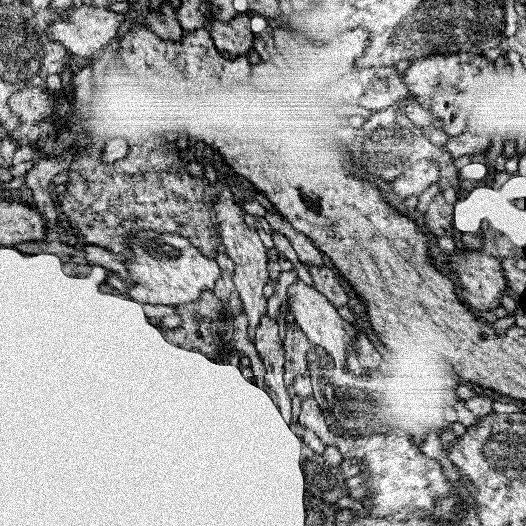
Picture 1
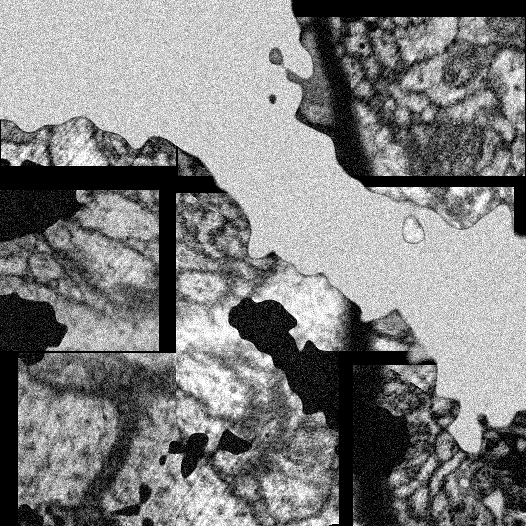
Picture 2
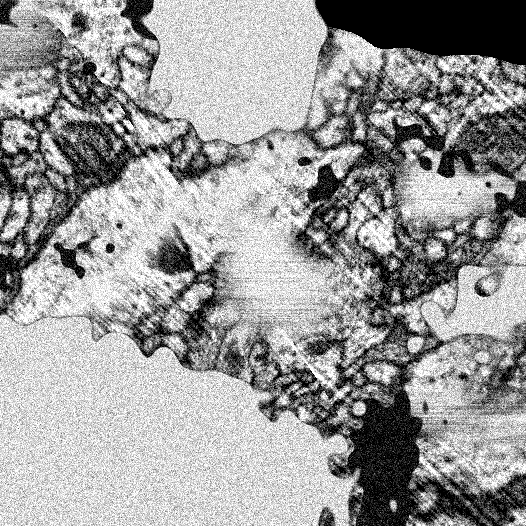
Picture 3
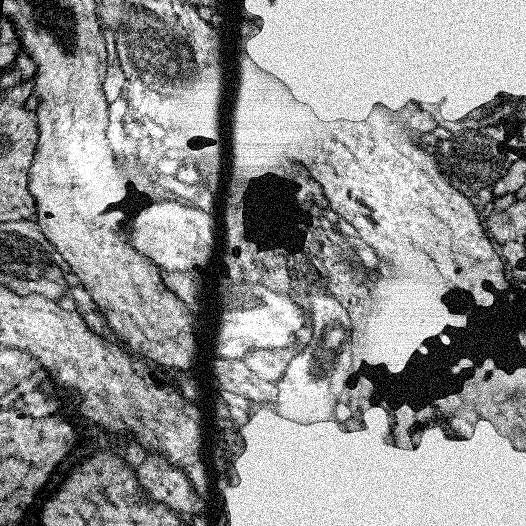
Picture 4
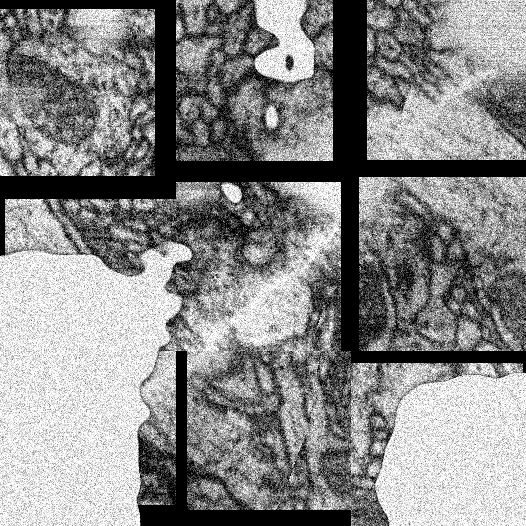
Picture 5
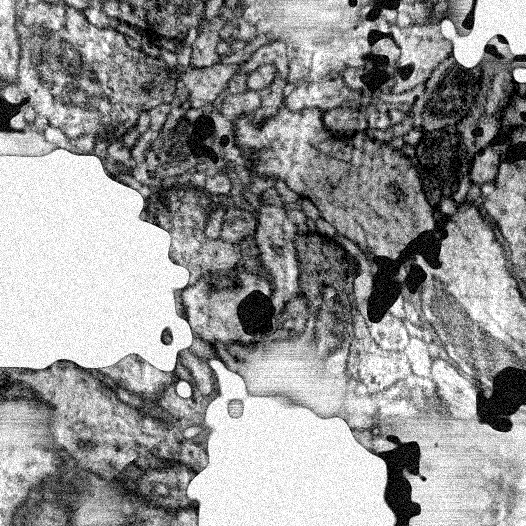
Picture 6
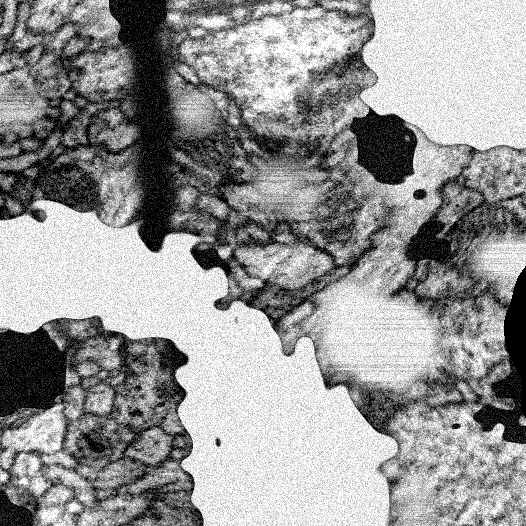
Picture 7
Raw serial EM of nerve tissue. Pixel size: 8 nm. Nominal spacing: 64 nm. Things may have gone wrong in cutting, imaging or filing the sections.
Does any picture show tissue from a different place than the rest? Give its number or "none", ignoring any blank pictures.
none

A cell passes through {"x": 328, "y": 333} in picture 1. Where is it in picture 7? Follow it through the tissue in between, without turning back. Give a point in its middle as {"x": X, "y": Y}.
{"x": 39, "y": 434}

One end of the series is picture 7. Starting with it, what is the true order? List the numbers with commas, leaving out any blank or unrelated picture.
7, 6, 5, 4, 3, 2, 1

